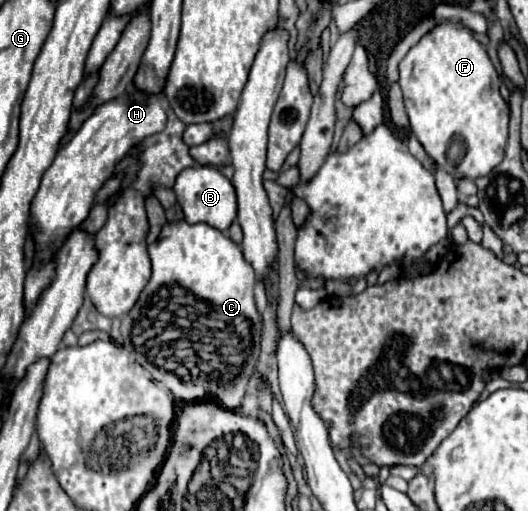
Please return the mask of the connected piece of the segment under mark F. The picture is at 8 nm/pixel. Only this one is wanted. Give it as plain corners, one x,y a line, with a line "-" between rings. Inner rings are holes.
443,19
429,33
425,33
417,45
399,63
399,85
405,97
405,109
411,121
411,131
417,135
425,151
453,177
485,177
503,161
509,129
509,105
499,95
499,73
493,67
485,47
475,39
475,33
461,21
-
453,139
463,141
463,155
449,157

